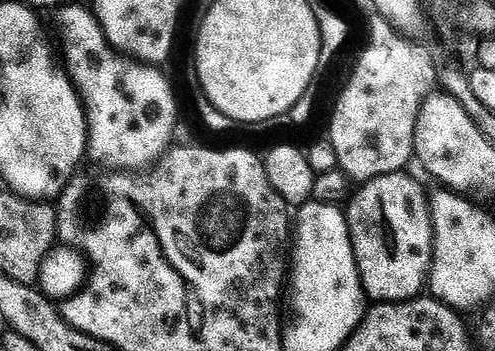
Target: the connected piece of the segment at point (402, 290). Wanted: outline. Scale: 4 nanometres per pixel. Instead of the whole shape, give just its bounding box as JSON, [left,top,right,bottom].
[353,212,433,302]

